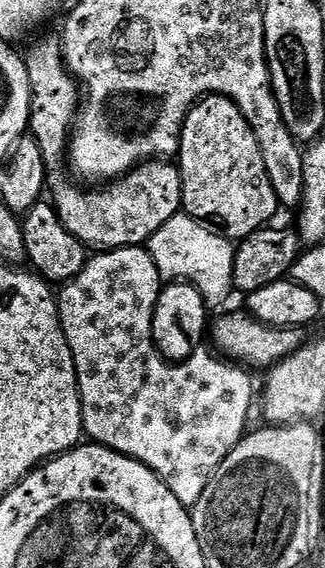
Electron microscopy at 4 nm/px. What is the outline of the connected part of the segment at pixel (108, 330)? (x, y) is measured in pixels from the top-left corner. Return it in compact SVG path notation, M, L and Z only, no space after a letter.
M148 248L110 249L93 256L86 260L79 276L62 288L65 290L59 293L57 302L77 372L84 436L143 463L167 483L179 503L186 507L197 505L199 495L207 491L207 483L211 483L223 459L247 432L245 424L253 409L254 374L209 347L197 349L185 361L166 361L153 342L153 312L163 282Z

